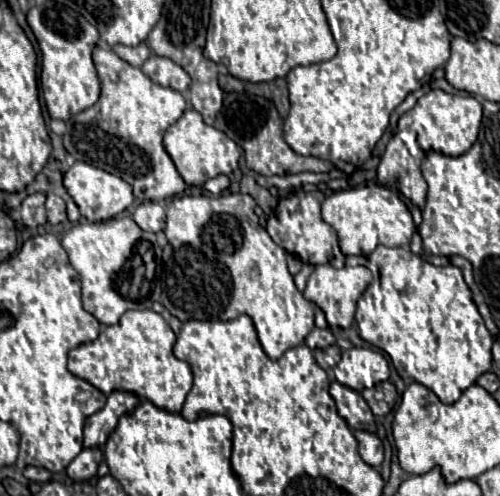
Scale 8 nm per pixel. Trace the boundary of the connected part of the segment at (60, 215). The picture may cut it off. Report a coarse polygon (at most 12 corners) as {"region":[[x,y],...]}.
{"region":[[54,193],[46,197],[48,223],[66,221],[66,205]]}

